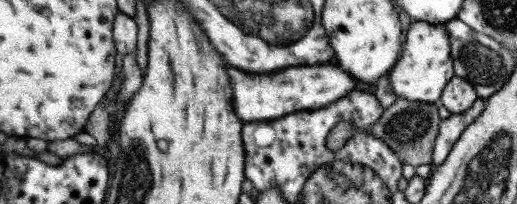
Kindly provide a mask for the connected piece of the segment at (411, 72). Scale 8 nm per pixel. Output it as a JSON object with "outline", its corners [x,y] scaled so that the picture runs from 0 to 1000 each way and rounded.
{"outline":[[[818,98],[793,108],[783,176],[783,235],[752,353],[754,431],[778,490],[847,505],[861,412],[878,373],[868,270],[870,191],[861,113],[832,118]]]}

